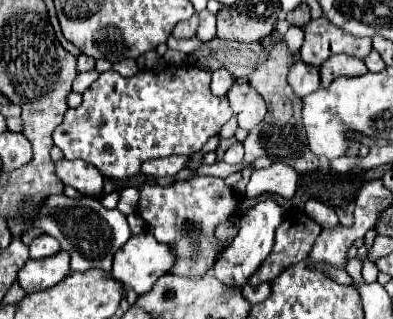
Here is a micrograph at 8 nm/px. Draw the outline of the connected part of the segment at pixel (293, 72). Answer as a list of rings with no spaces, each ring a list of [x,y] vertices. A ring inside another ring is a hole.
[[[297,58],[289,70],[289,86],[293,88],[293,92],[303,98],[311,92],[315,92],[321,82],[319,82],[319,70],[311,64],[305,64],[301,58]]]

